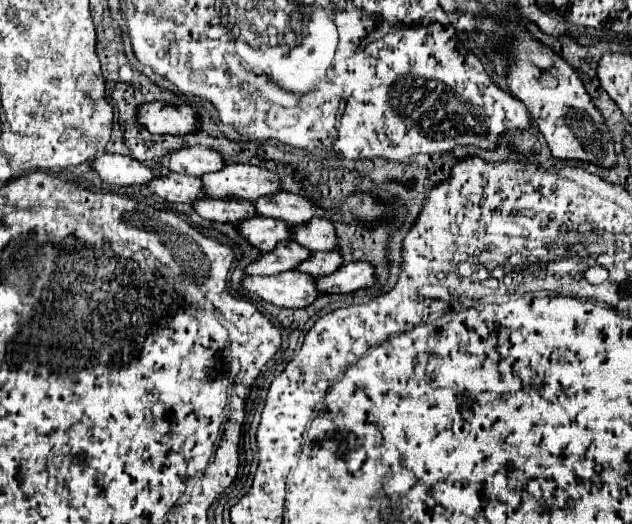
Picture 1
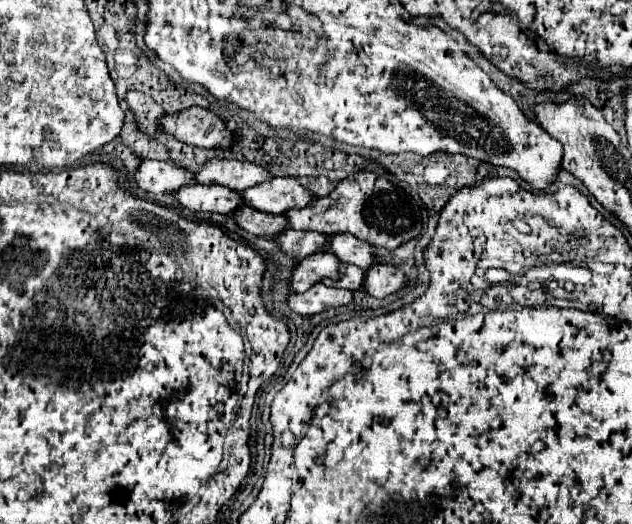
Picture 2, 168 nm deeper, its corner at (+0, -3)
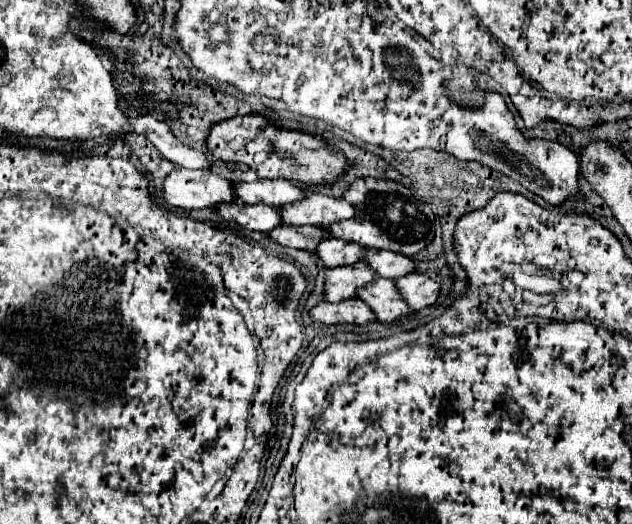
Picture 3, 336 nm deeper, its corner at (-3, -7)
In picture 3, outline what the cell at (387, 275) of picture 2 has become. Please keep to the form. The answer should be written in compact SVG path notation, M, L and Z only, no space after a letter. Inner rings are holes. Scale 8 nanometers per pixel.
M411 274L411 276L403 276L397 282L397 288L401 292L401 296L405 298L405 302L415 308L415 310L421 310L425 306L433 306L441 288L435 280L431 280L429 276L425 274Z

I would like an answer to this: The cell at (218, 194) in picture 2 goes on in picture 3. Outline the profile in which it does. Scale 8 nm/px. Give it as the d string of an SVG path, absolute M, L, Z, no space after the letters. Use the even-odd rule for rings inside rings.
M223 204L217 208L217 212L225 220L233 220L241 224L243 228L257 230L257 232L271 232L273 228L281 226L281 212L277 208L265 208L261 206L245 206L245 204Z

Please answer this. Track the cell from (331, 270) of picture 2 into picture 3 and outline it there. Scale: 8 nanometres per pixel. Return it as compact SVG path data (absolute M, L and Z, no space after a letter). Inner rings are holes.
M365 262L341 268L327 268L325 300L341 302L357 298L359 288L365 288L365 284L371 284L375 278L377 272L373 272L373 268L369 268L369 264Z

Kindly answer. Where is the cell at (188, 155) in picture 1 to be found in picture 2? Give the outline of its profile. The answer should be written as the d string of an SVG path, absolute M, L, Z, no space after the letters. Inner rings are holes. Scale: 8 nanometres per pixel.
M210 158L202 164L202 170L196 172L196 180L202 184L222 184L232 190L246 190L254 184L260 184L270 178L270 172L264 166L256 166L246 160L228 160L228 158Z

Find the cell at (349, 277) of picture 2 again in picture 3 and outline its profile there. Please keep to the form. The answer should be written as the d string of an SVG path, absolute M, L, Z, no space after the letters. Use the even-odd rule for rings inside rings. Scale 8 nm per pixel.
M379 278L373 284L369 284L367 288L361 288L359 298L365 300L373 308L373 312L377 314L377 318L381 322L395 322L403 316L415 314L415 310L409 308L405 304L405 300L401 298L401 294L395 286L395 280Z

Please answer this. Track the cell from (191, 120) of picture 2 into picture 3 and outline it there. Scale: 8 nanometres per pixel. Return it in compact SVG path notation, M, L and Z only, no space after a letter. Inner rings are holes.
M263 114L235 116L215 124L207 138L207 150L213 154L215 160L223 160L231 164L237 164L237 162L247 164L257 172L257 178L267 178L267 180L283 178L283 180L309 184L309 186L333 184L343 176L343 172L353 168L353 162L347 160L339 148L327 146L327 142L321 136L279 128ZM329 168L331 172L335 170L335 176L337 176L335 180L329 178Z

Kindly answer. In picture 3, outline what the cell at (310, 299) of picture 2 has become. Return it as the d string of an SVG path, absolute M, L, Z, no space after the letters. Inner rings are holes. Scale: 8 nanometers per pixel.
M359 298L357 300L343 300L339 304L321 302L311 310L311 318L315 318L321 324L367 326L371 322L377 322L377 316L373 316L371 308Z

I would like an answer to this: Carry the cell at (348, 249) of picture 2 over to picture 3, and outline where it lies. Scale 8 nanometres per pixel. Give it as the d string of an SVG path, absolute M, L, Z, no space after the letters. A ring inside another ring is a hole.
M365 250L367 264L381 276L381 278L401 278L407 274L417 272L417 264L411 256L401 256L401 252L389 252L389 250Z

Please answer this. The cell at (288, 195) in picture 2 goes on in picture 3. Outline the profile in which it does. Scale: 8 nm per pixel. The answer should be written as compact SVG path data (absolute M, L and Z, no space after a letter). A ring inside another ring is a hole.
M311 192L307 198L283 206L281 214L283 222L291 226L329 226L341 220L351 220L351 216L355 216L355 208L343 198L331 198L319 192Z

